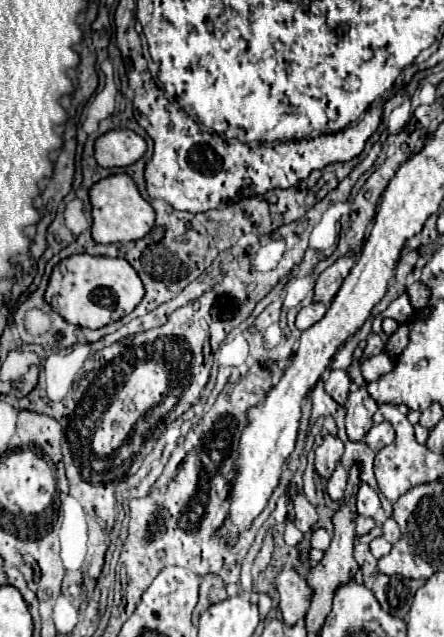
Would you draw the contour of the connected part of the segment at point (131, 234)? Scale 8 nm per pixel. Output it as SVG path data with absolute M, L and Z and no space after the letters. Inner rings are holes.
M115 174L91 188L91 214L93 214L93 240L99 244L113 242L135 242L155 226L155 210L143 200L133 178L127 174Z

